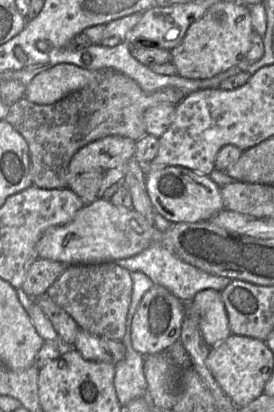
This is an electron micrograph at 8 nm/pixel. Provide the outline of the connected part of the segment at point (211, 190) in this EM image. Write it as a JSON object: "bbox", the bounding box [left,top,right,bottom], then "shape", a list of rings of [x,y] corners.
{"bbox":[145,166,224,224],"shape":[[[168,166],[157,171],[146,171],[145,184],[155,212],[173,224],[210,221],[224,210],[221,187],[210,176],[184,167]]]}

